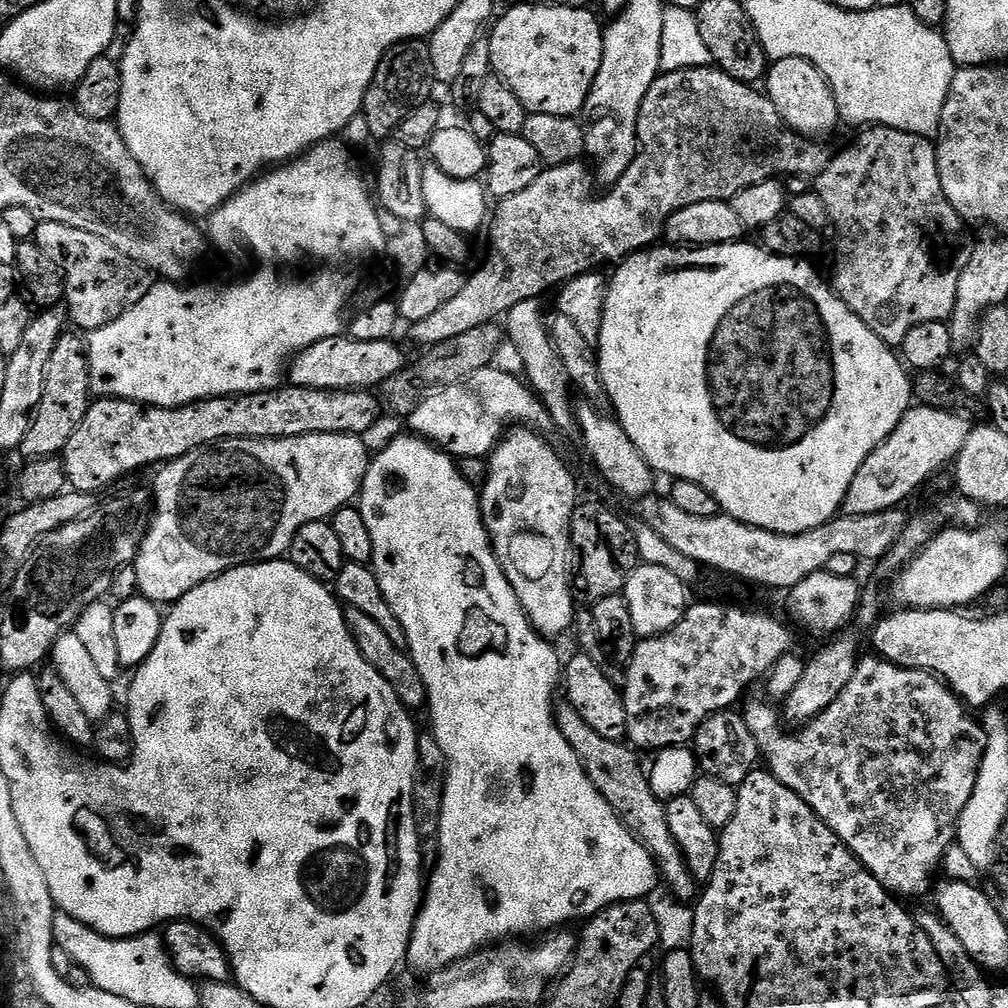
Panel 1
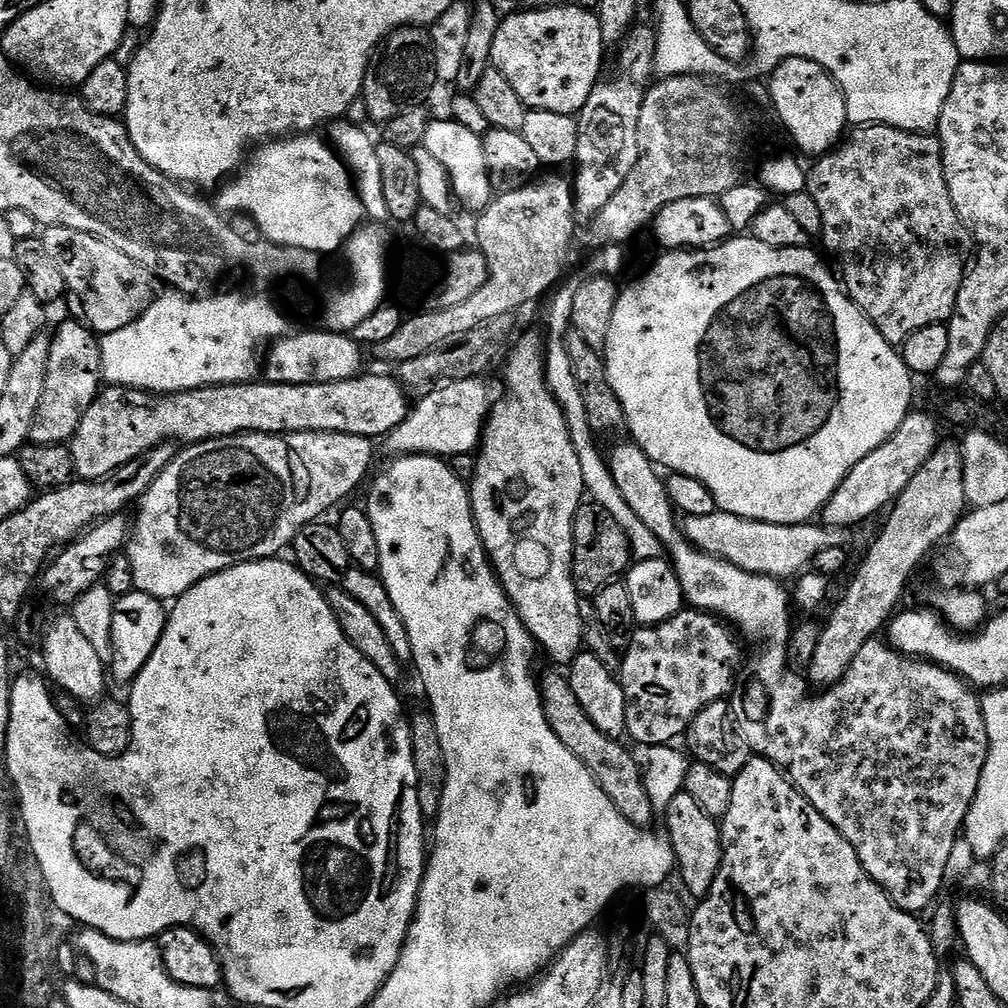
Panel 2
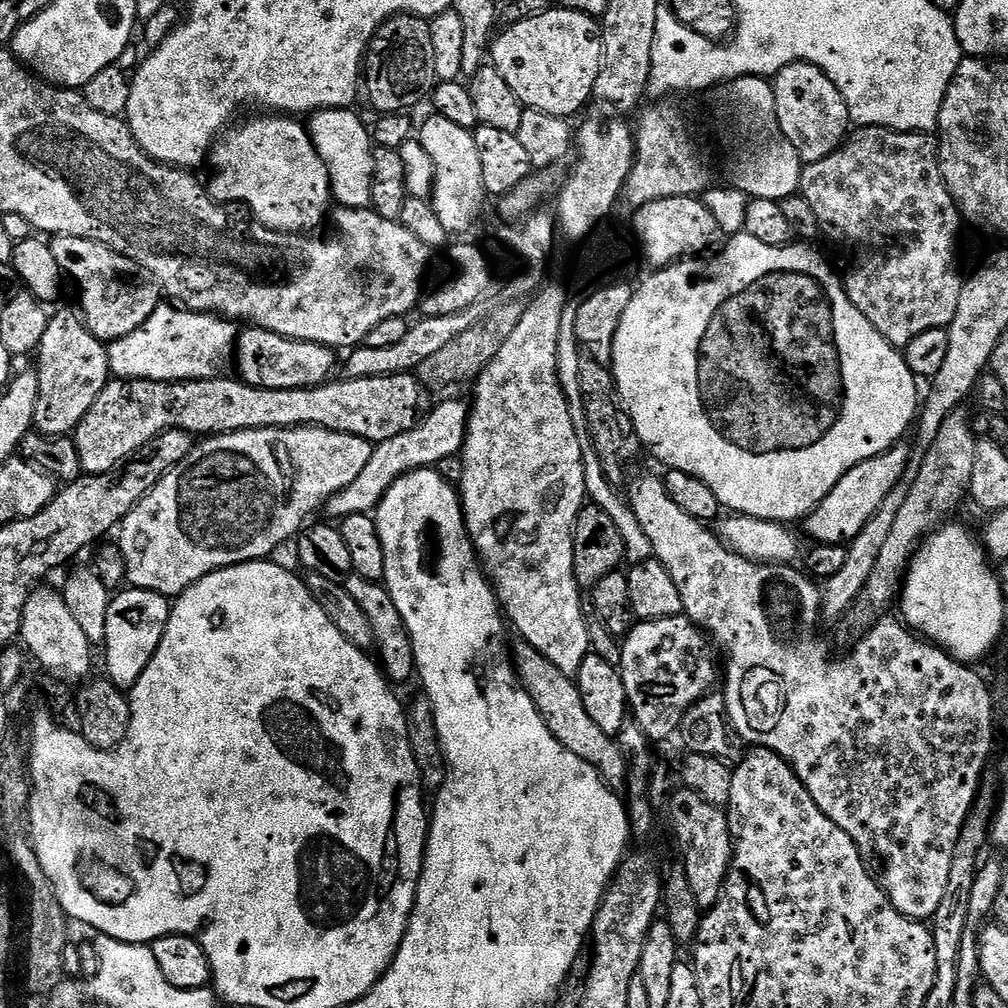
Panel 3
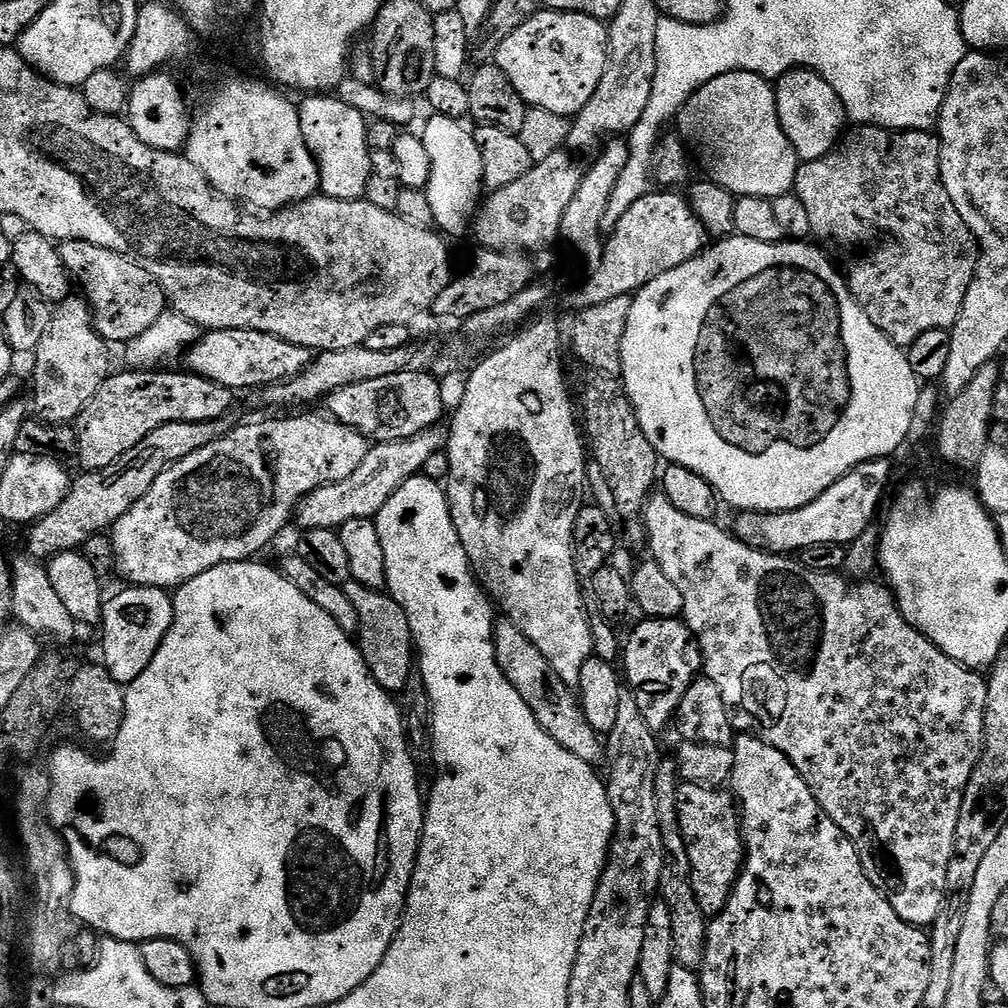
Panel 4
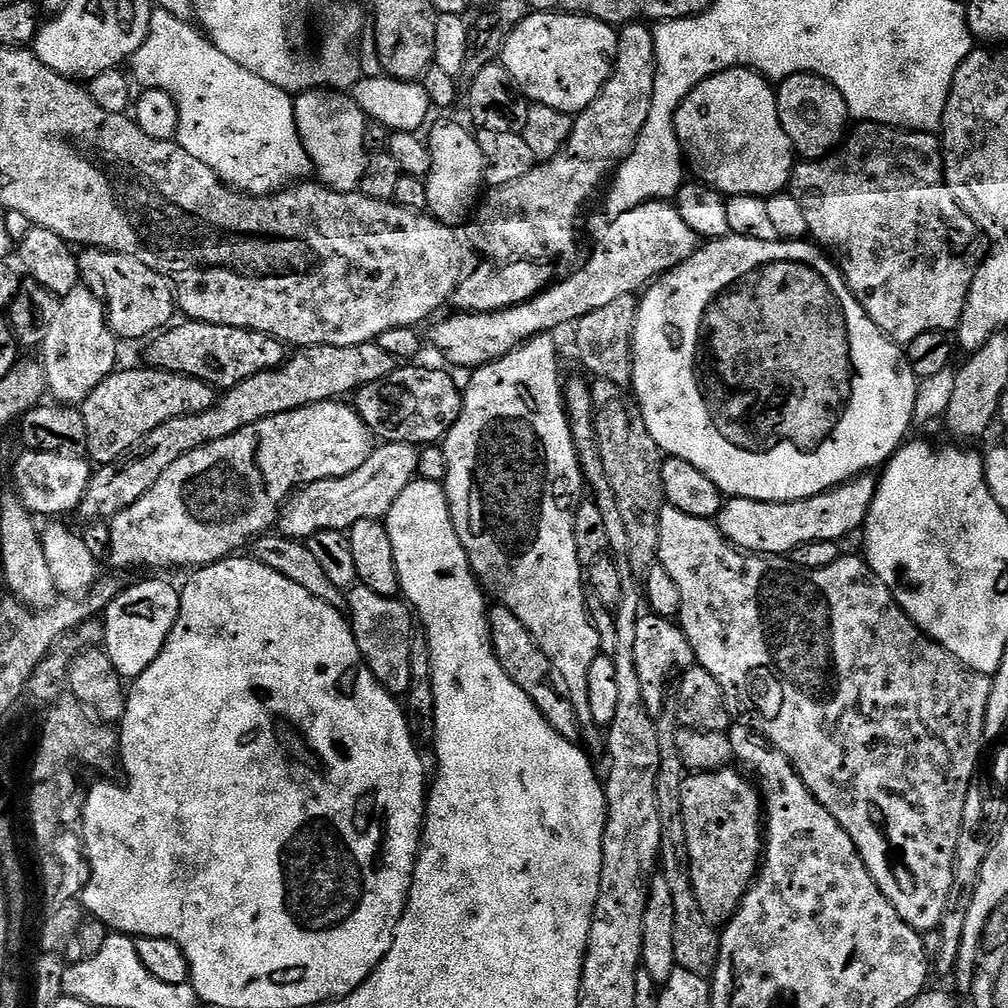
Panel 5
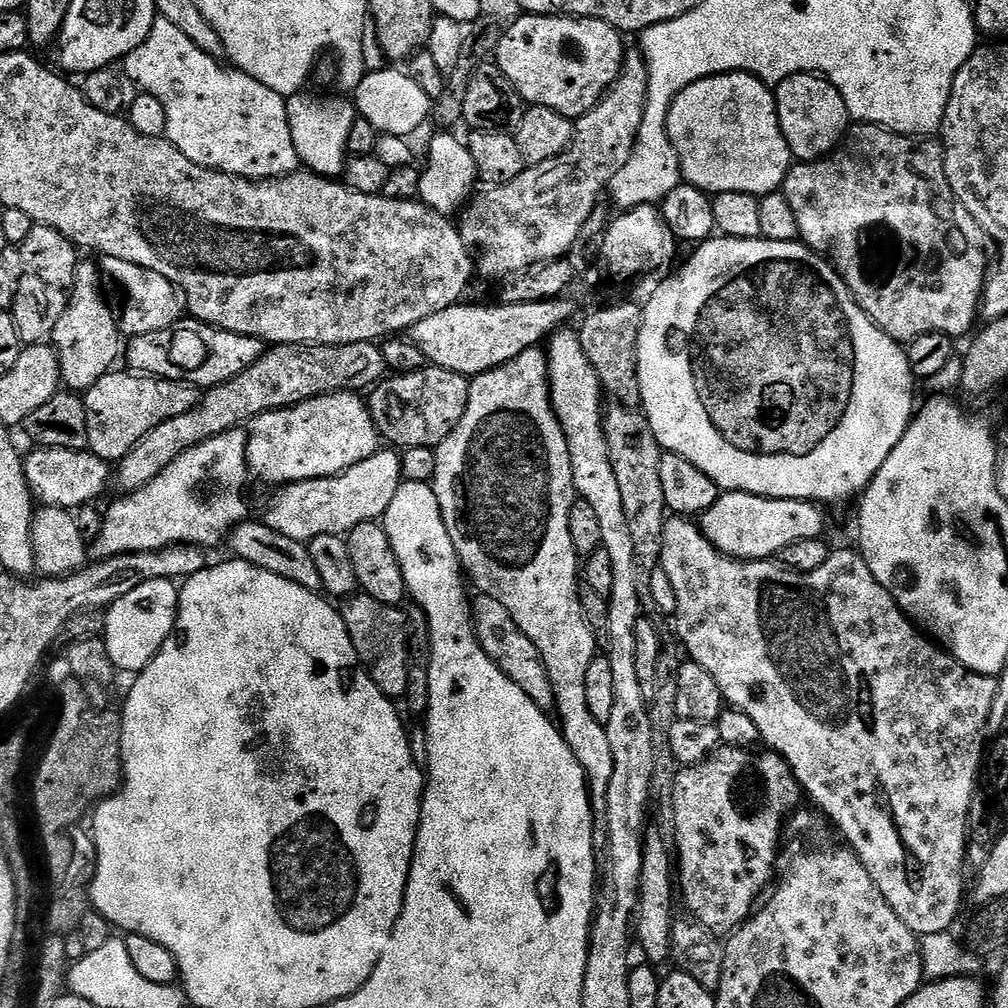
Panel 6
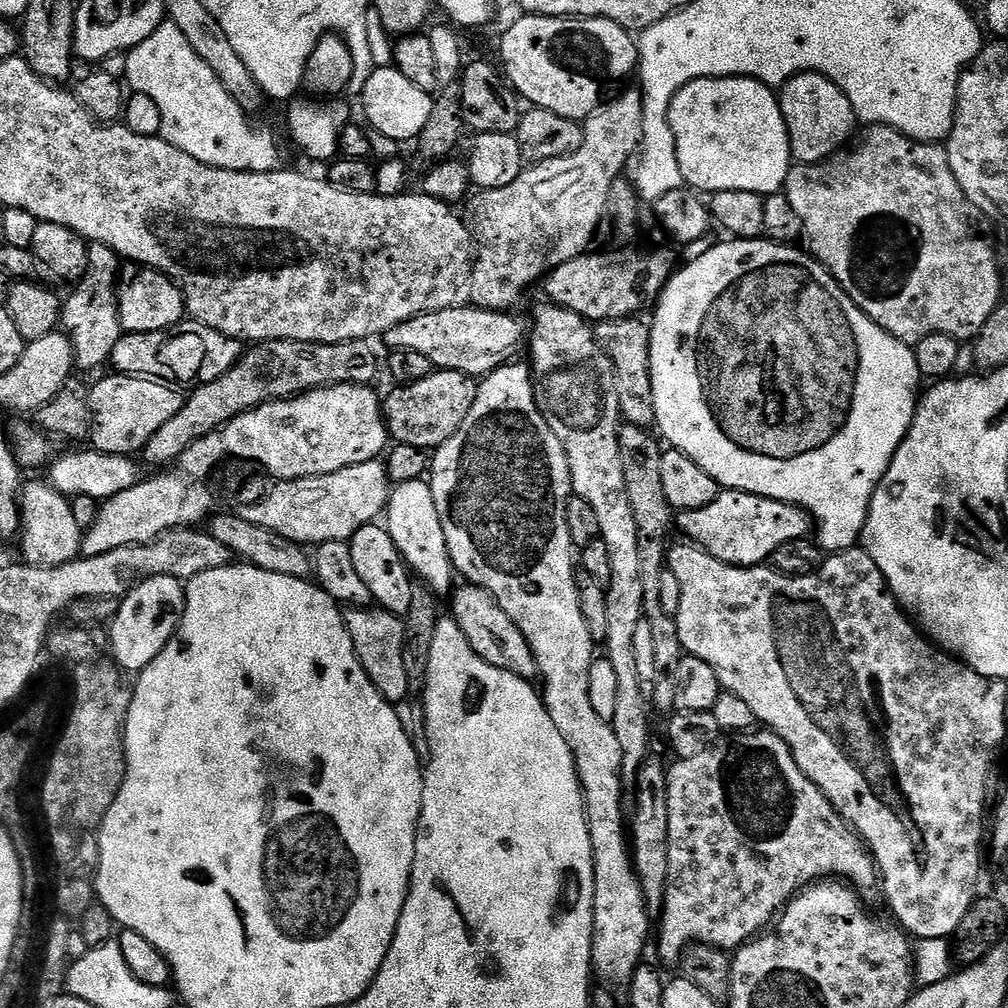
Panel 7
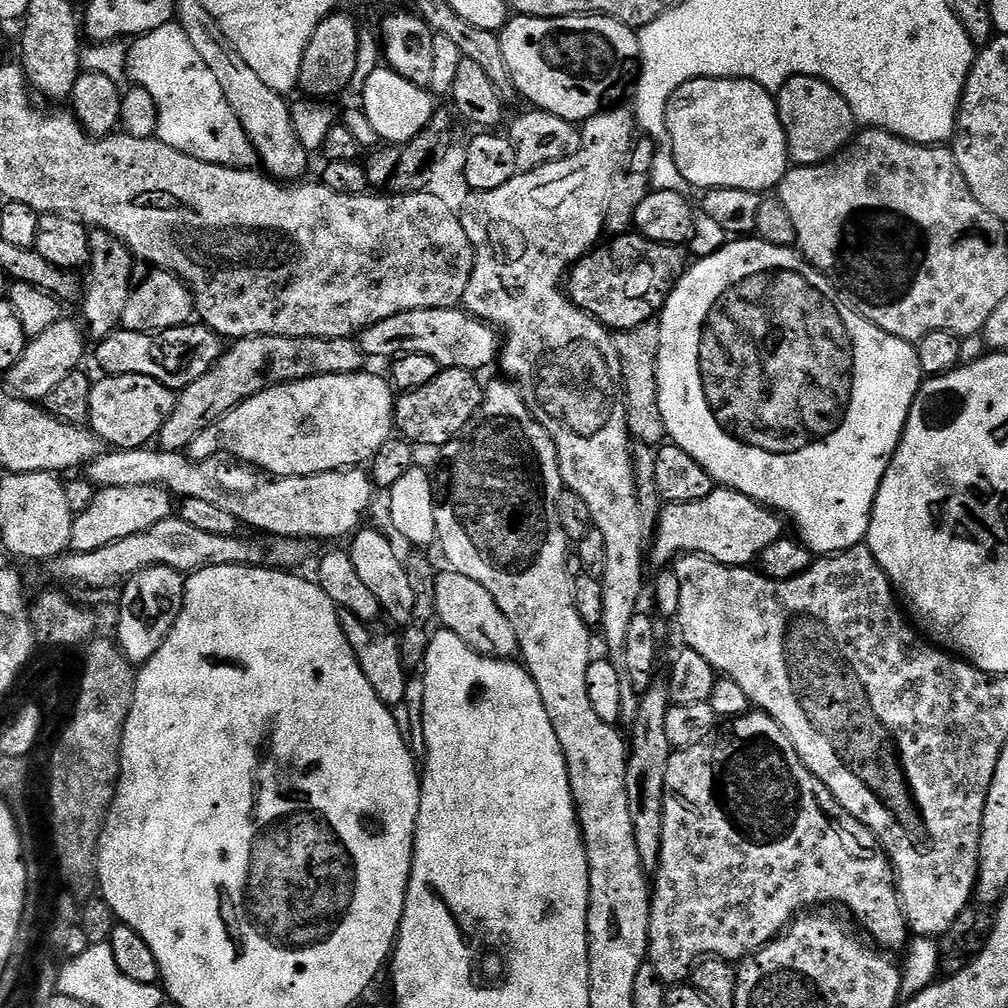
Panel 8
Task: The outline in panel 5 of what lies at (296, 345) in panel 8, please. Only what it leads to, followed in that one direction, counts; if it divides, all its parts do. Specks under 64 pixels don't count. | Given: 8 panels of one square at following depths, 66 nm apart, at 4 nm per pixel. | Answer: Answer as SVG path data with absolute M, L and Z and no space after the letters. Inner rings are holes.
M374 342L358 346L315 344L309 348L297 347L293 352L296 353L293 356L291 353L274 370L254 374L254 378L246 378L246 382L238 382L227 389L210 410L170 418L170 422L162 422L158 430L150 430L142 442L138 442L120 459L99 465L93 471L90 486L86 486L86 494L80 500L78 516L81 516L81 521L111 518L134 506L134 502L138 502L138 498L142 498L142 494L146 494L146 490L150 490L150 486L154 486L154 482L158 482L158 478L162 478L162 474L166 474L178 458L190 454L190 450L198 450L210 442L222 442L222 438L230 438L230 434L238 434L238 430L278 414L302 410L318 402L336 402L351 397L361 388L370 386L370 382L386 378L398 367L397 360Z

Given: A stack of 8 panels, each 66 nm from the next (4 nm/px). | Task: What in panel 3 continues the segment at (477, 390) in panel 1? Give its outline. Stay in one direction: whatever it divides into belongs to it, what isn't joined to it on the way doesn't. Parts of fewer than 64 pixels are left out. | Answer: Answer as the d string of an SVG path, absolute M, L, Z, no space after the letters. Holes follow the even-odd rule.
M444 400L433 412L425 411L416 425L406 434L398 434L398 438L390 438L386 442L375 445L370 462L366 462L366 470L346 486L338 494L328 499L326 512L333 516L333 521L339 522L350 514L372 514L382 502L386 490L398 479L419 468L431 468L442 458L461 455L464 439L468 433L468 414L470 408L460 400Z

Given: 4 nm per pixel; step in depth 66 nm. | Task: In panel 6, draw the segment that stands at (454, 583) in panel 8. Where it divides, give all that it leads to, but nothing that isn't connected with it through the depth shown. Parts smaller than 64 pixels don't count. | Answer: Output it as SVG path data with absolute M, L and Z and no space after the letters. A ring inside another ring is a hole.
M480 594L471 601L471 606L472 619L476 625L476 637L482 650L486 650L489 658L508 675L510 682L519 686L542 711L551 713L555 709L556 699L550 674L546 670L546 662L542 662L542 654L538 646L534 646L534 642L530 642L526 634L522 634L518 622L510 618L510 610L506 610L506 606L498 602L498 598Z

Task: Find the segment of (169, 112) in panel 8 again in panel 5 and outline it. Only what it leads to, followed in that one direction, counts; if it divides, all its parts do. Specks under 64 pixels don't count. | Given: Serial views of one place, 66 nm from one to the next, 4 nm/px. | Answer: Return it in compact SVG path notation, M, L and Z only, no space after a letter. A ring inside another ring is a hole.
M153 11L148 26L148 33L142 42L142 46L138 46L138 50L133 54L130 61L130 76L133 81L144 90L155 90L164 92L174 102L176 113L178 114L178 122L176 123L176 143L182 146L182 150L186 150L186 154L190 154L190 158L198 158L198 162L202 162L202 166L210 166L210 170L214 170L216 179L221 184L228 185L229 188L245 193L250 196L270 196L289 186L295 185L297 182L304 182L313 175L314 169L312 160L308 157L303 143L300 141L298 126L295 125L295 106L290 102L289 97L280 88L270 86L270 82L258 78L258 74L250 74L250 70L245 70L243 66L238 66L238 62L233 62L231 58L226 58L226 54L222 54L218 50L218 46L214 46L212 41L204 35L199 27L193 26L187 20L179 20L178 18L161 12Z

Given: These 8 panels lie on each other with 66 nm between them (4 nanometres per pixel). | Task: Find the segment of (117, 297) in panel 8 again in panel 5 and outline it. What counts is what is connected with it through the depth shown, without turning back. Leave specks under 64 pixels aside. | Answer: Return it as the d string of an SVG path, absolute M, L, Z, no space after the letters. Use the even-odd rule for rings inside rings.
M83 286L70 290L70 294L62 297L54 323L50 325L50 330L38 349L38 362L42 366L46 378L47 395L57 404L83 405L84 400L90 398L90 394L94 394L94 390L98 390L98 386L102 386L104 379L110 373L117 371L116 355L120 352L119 346L121 347L118 337L113 334L112 328L108 325L104 301Z

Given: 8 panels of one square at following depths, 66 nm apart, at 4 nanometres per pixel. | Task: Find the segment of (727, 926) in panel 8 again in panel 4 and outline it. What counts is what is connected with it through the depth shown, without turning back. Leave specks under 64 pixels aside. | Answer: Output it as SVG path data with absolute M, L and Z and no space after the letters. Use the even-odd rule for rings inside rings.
M681 783L677 790L678 822L689 851L694 895L708 918L724 911L732 888L744 866L744 834L740 831L740 809L728 790L699 788Z

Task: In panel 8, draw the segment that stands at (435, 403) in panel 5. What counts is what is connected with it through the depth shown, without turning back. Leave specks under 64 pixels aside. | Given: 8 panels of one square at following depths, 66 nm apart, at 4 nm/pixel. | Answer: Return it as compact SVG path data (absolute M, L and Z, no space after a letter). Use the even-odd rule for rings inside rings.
M445 368L434 382L428 382L417 392L397 395L395 431L417 445L425 444L433 450L443 448L467 428L482 406L485 385L480 384L480 378L477 373L465 368Z

